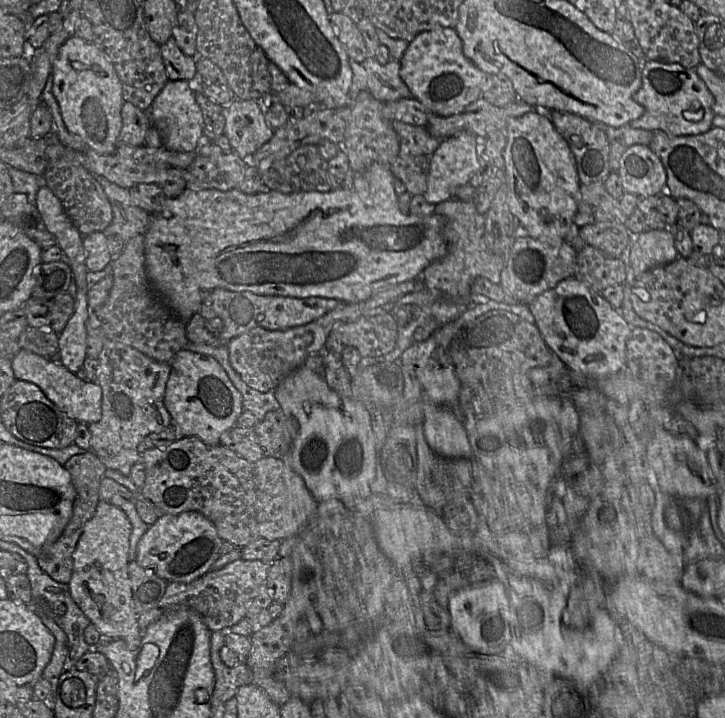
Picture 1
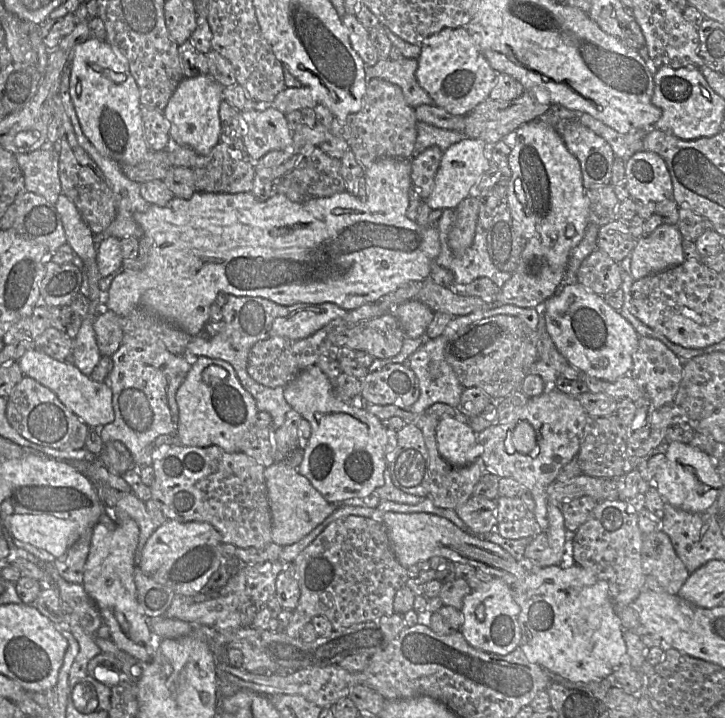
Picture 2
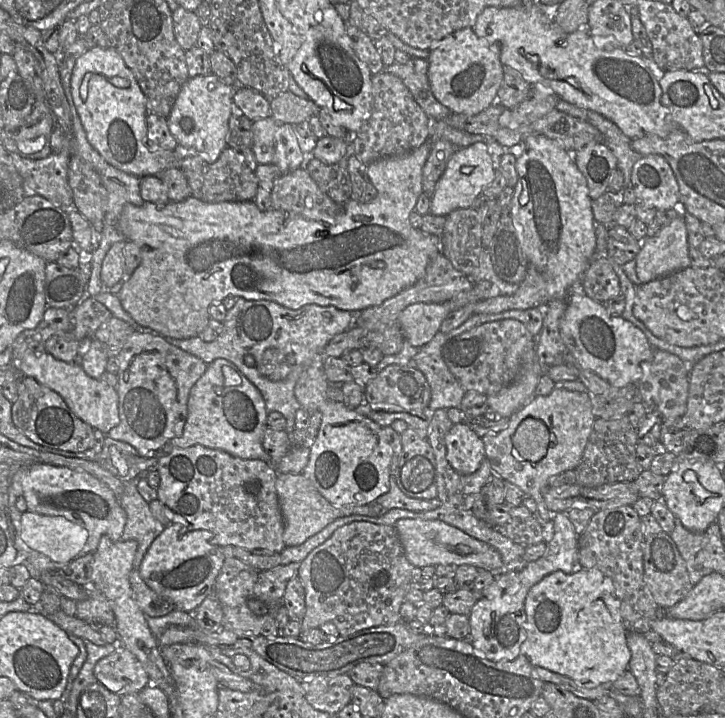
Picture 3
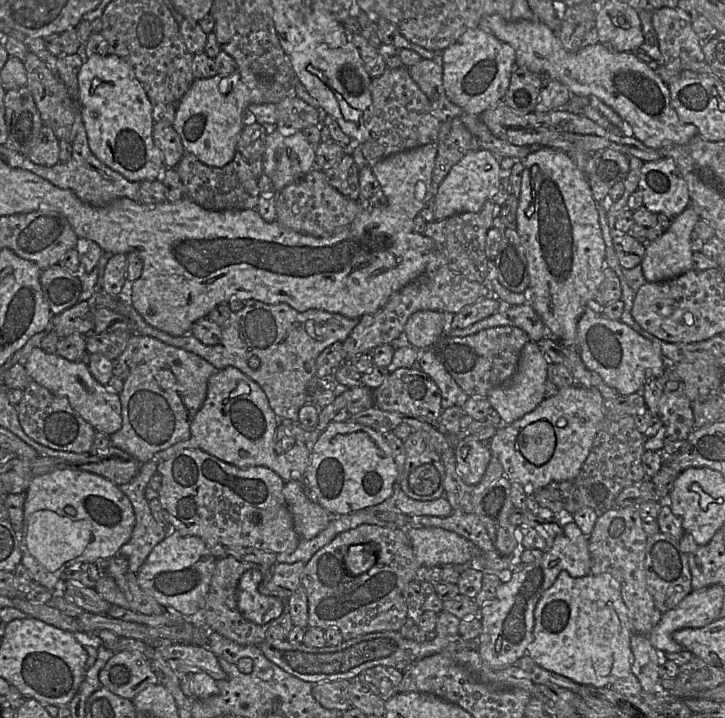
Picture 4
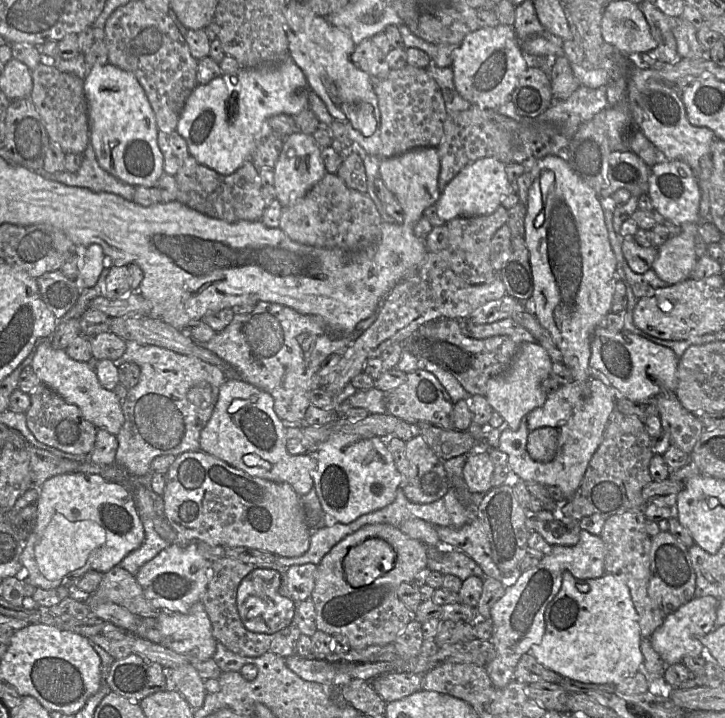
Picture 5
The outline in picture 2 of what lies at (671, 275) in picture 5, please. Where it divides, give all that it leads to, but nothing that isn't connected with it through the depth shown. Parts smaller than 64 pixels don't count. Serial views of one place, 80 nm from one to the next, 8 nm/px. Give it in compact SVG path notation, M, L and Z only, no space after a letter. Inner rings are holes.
M663 224L652 233L638 238L631 252L633 279L682 264L685 261L682 241L683 236L677 225L668 224Z

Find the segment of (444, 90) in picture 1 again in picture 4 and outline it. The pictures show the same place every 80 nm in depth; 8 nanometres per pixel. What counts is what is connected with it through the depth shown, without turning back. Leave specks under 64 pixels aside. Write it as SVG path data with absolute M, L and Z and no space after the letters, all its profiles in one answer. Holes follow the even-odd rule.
M480 28L468 29L440 53L446 96L467 114L480 115L503 99L516 67L514 48Z

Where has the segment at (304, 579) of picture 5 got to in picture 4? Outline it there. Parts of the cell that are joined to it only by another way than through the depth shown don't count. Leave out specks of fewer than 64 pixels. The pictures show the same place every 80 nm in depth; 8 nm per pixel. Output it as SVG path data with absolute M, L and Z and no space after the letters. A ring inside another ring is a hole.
M276 563L269 572L269 577L264 578L259 586L260 593L277 597L284 604L283 614L289 614L289 597L301 586L301 576L305 564Z

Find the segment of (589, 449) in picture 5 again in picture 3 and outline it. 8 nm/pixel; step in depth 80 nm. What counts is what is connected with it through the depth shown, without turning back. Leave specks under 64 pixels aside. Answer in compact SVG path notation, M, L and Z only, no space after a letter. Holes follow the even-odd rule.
M555 389L546 396L534 396L524 407L515 412L505 429L482 438L485 446L485 458L489 461L493 474L517 485L524 493L529 494L537 504L537 514L542 522L550 522L553 513L547 508L542 489L548 486L551 477L567 470L575 470L582 455L597 418L592 412L591 394ZM528 418L541 420L550 431L550 446L547 454L538 462L524 459L512 442L512 437L522 421Z

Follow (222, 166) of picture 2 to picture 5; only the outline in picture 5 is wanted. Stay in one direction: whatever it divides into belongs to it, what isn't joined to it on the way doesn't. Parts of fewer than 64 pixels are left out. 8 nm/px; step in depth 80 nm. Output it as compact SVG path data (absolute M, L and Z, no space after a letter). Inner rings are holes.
M188 155L175 175L178 186L177 200L209 217L228 223L239 221L260 221L265 210L258 169L251 160L247 160L237 171L223 175L200 164L192 155Z

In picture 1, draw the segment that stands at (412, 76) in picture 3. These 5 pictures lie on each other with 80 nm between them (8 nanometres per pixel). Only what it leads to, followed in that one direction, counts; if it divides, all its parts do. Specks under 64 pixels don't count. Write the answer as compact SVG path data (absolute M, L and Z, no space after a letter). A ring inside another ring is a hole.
M374 57L361 62L350 61L353 79L350 88L351 99L361 91L370 92L376 99L387 102L412 97L409 88L400 76L400 61L390 60L380 64Z

